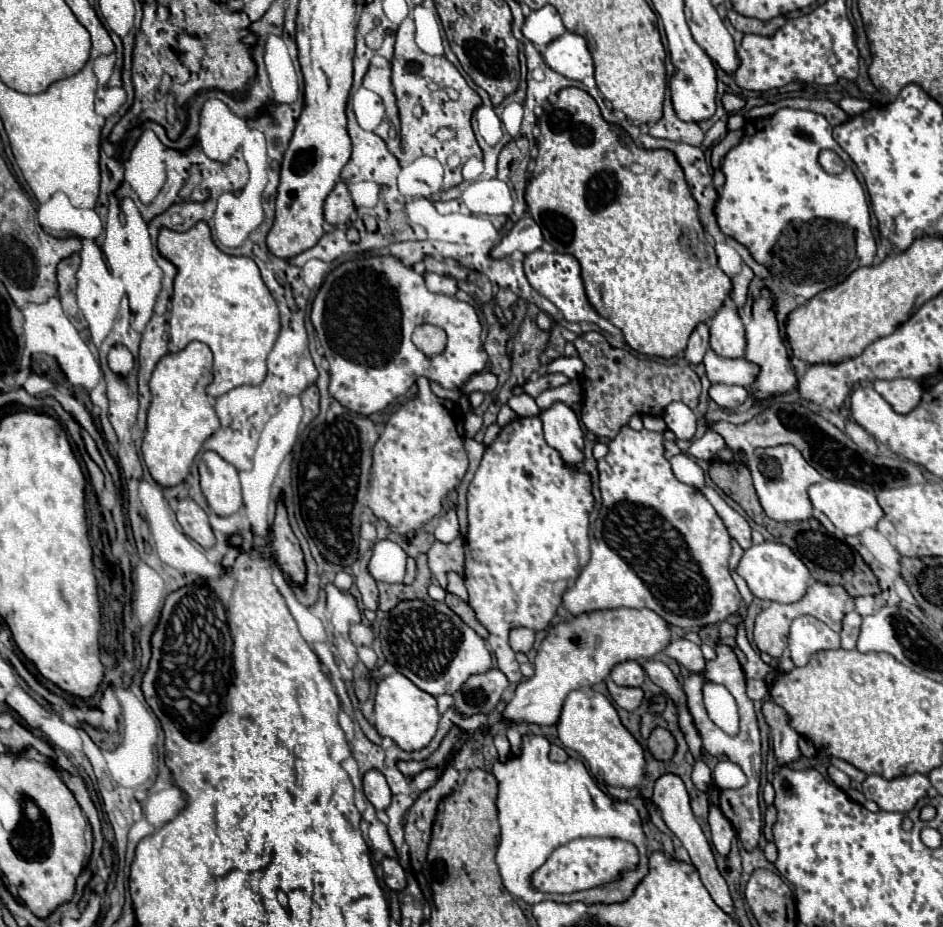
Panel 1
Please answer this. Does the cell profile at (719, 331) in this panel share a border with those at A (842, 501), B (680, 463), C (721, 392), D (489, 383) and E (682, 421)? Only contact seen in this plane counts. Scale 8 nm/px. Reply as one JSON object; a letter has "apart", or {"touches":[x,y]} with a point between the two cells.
{"A":"apart","B":"apart","C":"apart","D":"apart","E":"apart"}

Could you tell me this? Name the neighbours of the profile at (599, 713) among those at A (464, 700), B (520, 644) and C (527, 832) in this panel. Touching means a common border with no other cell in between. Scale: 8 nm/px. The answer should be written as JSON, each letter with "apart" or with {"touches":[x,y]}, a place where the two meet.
{"A":"apart","B":"apart","C":{"touches":[588,770]}}

